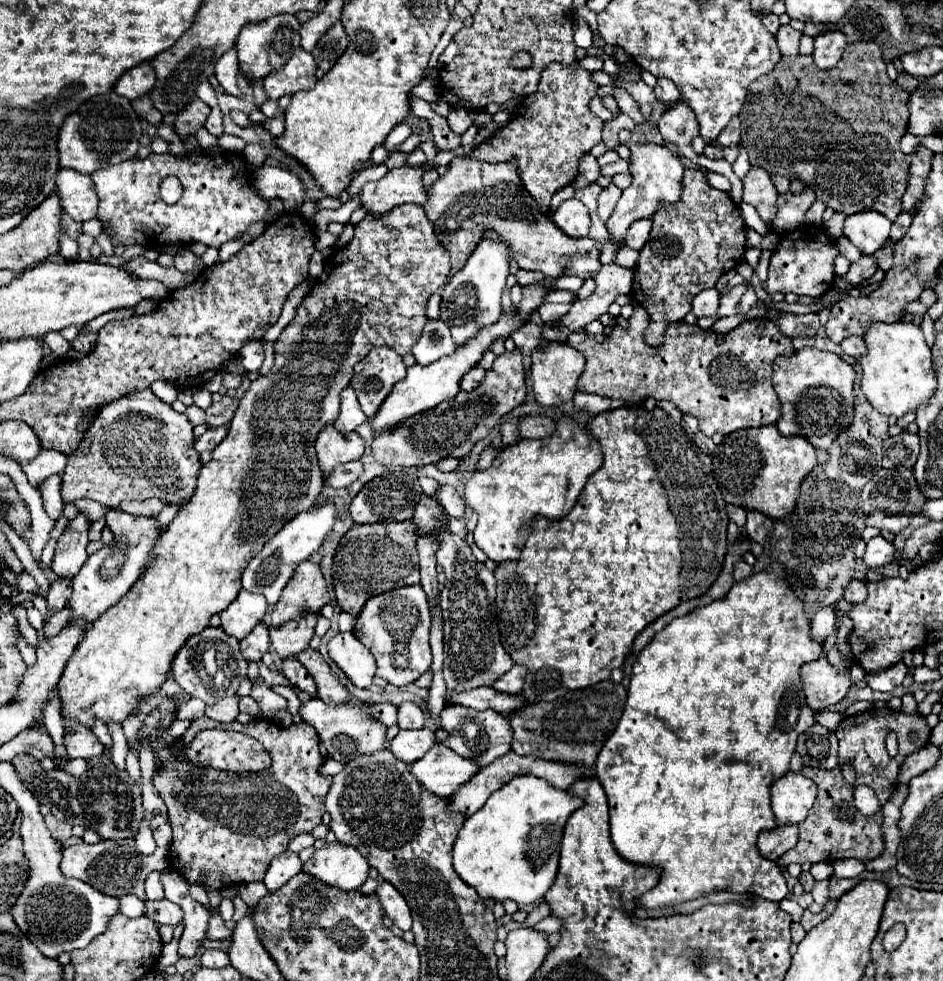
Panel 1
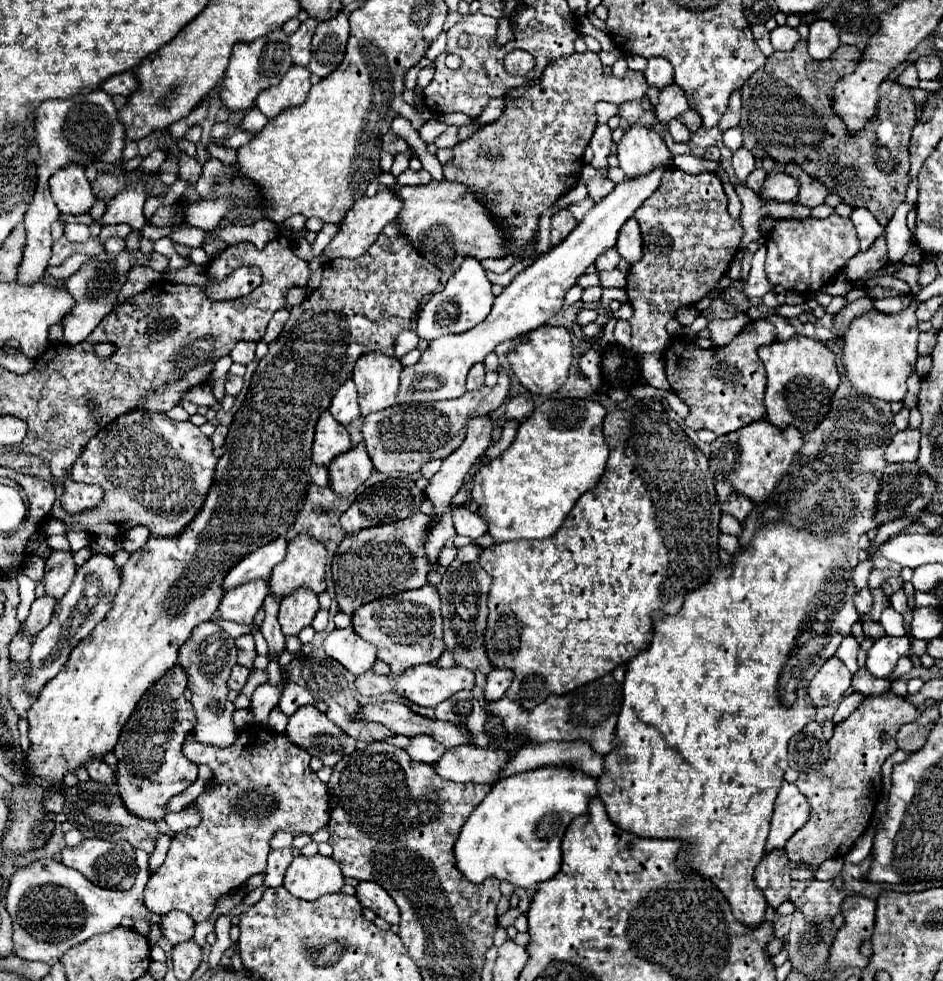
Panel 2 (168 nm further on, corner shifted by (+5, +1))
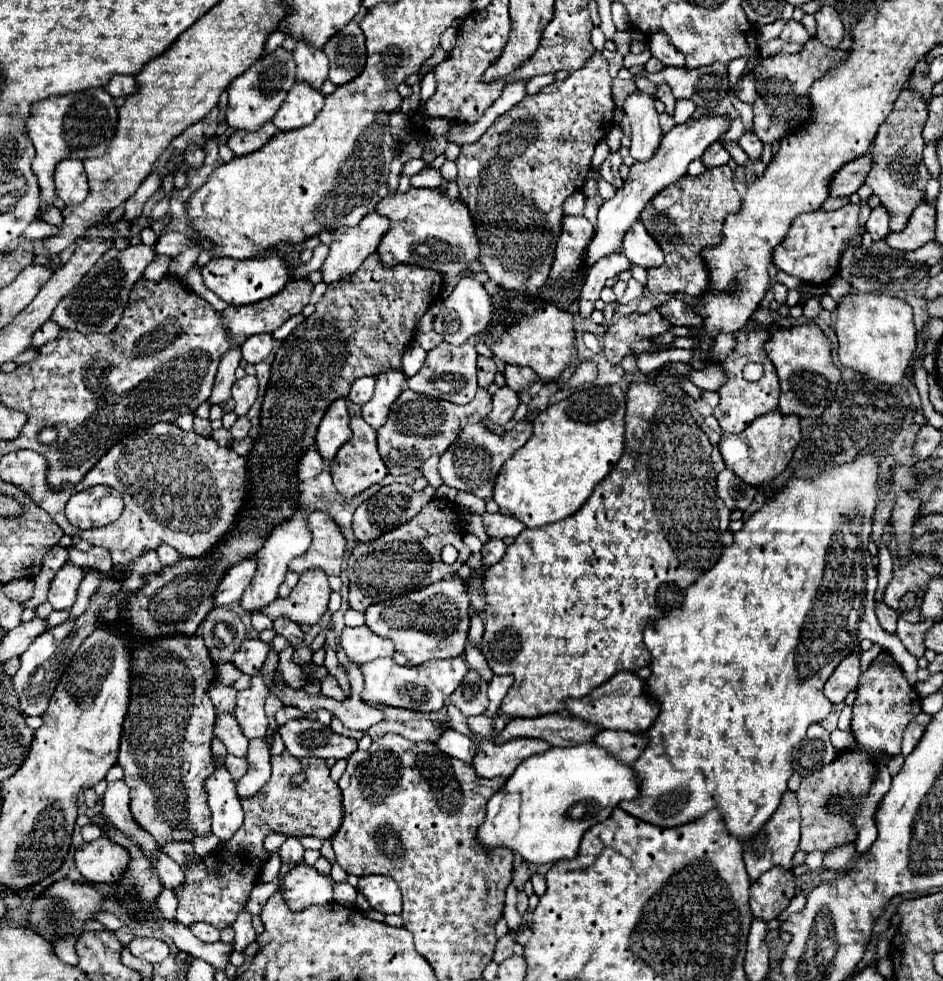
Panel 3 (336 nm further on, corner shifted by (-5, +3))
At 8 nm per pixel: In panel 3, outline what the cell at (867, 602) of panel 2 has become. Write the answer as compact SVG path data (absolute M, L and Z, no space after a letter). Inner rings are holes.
M876 600L876 616L878 616L878 622L880 622L880 626L884 628L884 630L888 630L888 632L896 632L896 620L898 620L898 614L890 608L890 606L886 606L886 602L882 602L882 600Z

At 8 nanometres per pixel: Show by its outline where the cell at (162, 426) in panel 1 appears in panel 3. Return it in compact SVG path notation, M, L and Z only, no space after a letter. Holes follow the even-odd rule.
M158 422L148 428L148 432L140 432L138 440L130 440L132 444L118 442L114 444L78 486L62 488L62 490L42 490L36 494L36 504L50 512L50 516L56 520L56 524L64 530L64 534L80 536L84 540L90 540L94 546L104 546L112 552L114 564L128 564L136 556L140 556L146 550L158 548L162 542L174 546L180 554L194 558L208 554L214 544L230 530L234 524L234 518L238 516L238 510L242 506L242 500L248 490L248 476L246 476L246 460L244 456L238 456L232 448L218 446L210 436L200 436L194 430L186 432L178 428L172 422ZM96 484L110 484L114 490L120 490L124 498L124 512L122 516L102 528L96 530L80 530L74 528L66 516L64 516L64 504L74 492L80 492L84 488L96 486Z

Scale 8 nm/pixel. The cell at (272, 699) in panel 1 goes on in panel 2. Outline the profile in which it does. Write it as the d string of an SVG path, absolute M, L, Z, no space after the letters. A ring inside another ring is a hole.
M234 666L232 672L230 672L230 678L228 678L228 690L236 690L236 692L240 692L242 686L246 684L248 676L250 676L250 670L248 670L248 668Z

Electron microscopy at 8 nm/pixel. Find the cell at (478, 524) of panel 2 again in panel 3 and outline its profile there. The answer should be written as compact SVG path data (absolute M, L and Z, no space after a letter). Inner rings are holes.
M486 512L486 514L482 514L482 520L484 520L486 534L490 538L506 538L506 536L516 538L524 530L522 522L518 522L512 516L504 516L499 512L494 514Z

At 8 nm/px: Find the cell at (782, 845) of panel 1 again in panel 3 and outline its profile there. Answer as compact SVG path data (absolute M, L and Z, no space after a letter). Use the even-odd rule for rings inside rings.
M774 866L770 872L762 874L750 888L750 908L756 918L772 920L778 918L792 898L796 896L796 882L792 870L782 870L782 866Z

